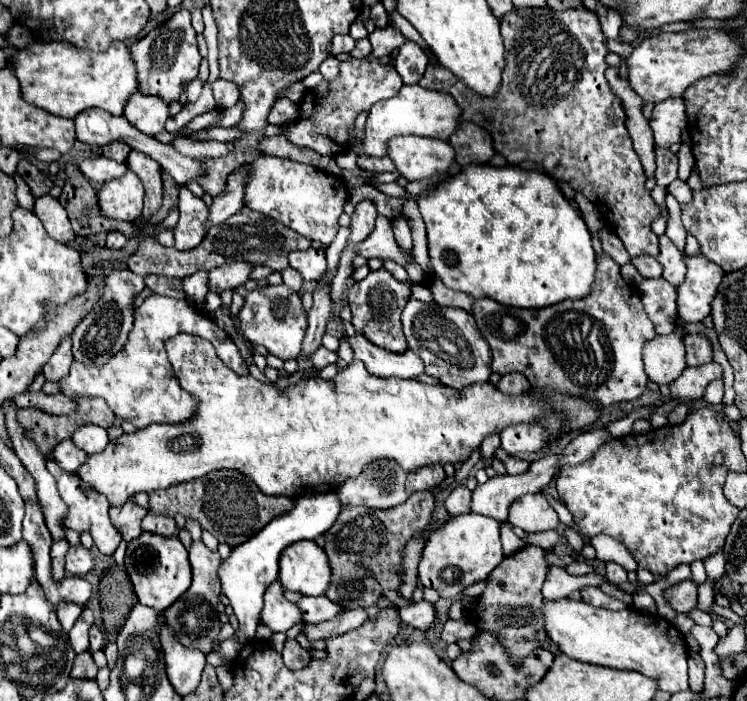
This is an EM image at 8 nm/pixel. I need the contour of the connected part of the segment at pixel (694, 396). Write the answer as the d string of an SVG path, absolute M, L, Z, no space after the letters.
M710 362L710 364L704 364L704 366L696 366L696 368L686 368L672 384L670 384L670 392L672 392L672 398L680 400L682 404L682 410L680 412L674 412L670 416L672 422L682 422L684 416L688 414L686 410L690 408L690 404L694 400L700 400L706 386L716 380L716 378L722 378L722 368L720 364L716 362Z

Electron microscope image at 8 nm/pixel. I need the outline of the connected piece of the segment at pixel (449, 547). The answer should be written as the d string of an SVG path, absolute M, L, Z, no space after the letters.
M462 514L450 518L442 528L434 530L426 542L418 578L426 588L434 588L440 598L458 598L458 594L474 584L486 580L486 576L504 560L500 544L500 524L488 516Z

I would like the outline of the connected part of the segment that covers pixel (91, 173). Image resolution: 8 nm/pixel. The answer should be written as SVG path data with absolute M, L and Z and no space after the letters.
M96 156L96 158L84 158L80 162L80 170L88 180L104 184L112 178L124 176L124 172L128 172L128 166L124 162L118 164L106 156Z

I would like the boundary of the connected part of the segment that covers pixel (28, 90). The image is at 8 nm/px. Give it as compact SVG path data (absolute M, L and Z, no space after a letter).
M34 42L18 50L8 60L8 66L20 80L24 100L60 118L74 118L88 108L100 108L112 116L122 116L126 100L138 92L136 68L124 42L114 42L106 52L80 50L68 42Z

